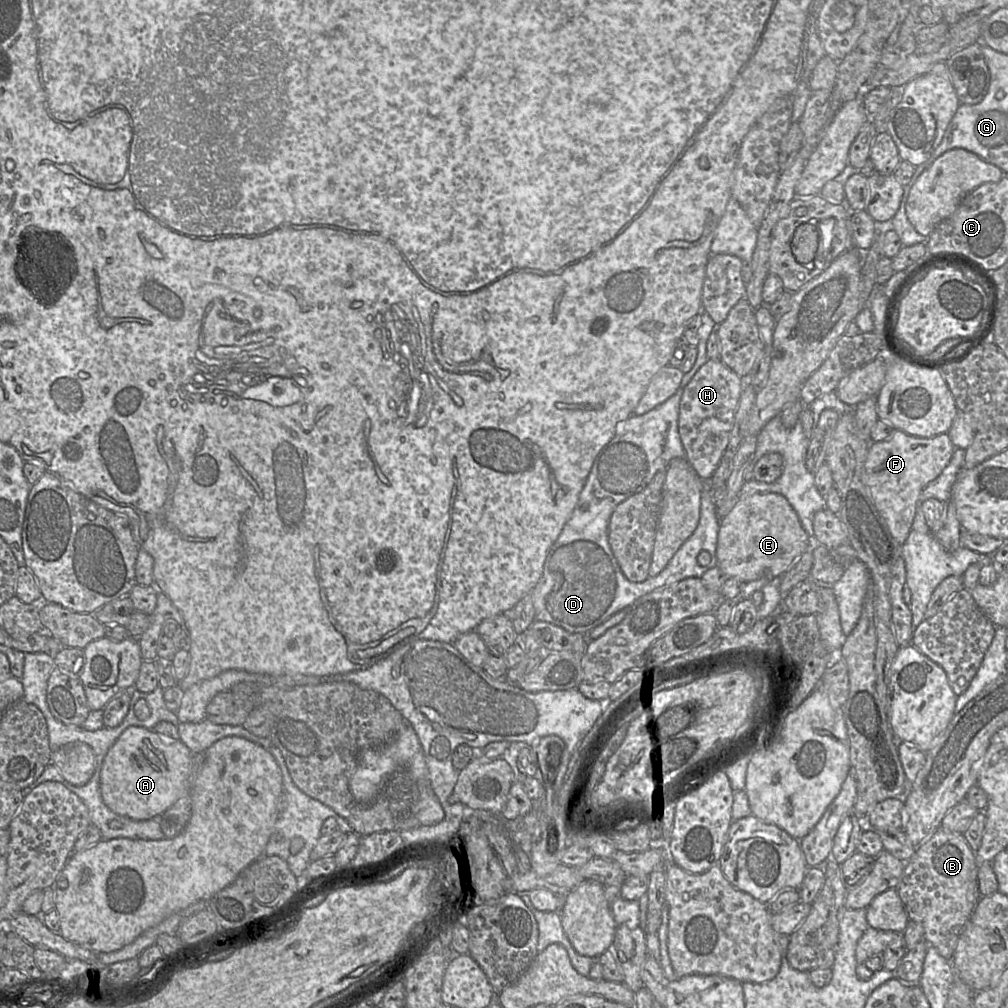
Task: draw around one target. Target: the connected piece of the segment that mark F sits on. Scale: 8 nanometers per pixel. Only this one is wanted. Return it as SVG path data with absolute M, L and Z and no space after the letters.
M895 429L887 440L871 442L863 464L862 482L892 536L900 544L907 540L911 532L923 489L942 473L954 450L947 433L920 438Z

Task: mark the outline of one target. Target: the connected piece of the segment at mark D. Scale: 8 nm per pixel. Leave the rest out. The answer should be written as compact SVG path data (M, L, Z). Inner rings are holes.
M679 388L672 397L651 411L643 415L632 416L619 423L613 438L596 457L579 494L577 504L560 535L548 550L542 576L530 593L535 608L535 620L548 622L568 632L580 634L587 633L600 625L605 626L605 628L616 626L628 613L627 607L643 595L660 587L669 587L686 578L701 579L706 570L717 566L716 550L719 518L716 514L715 501L708 482L704 482L700 518L695 531L681 545L667 566L658 575L650 576L643 582L630 582L621 571L608 542L608 524L616 506L641 492L657 472L666 470L670 460L685 457L678 431L679 404L682 390L683 388ZM702 551L708 552L711 556L711 562L707 566L698 563L697 557Z

